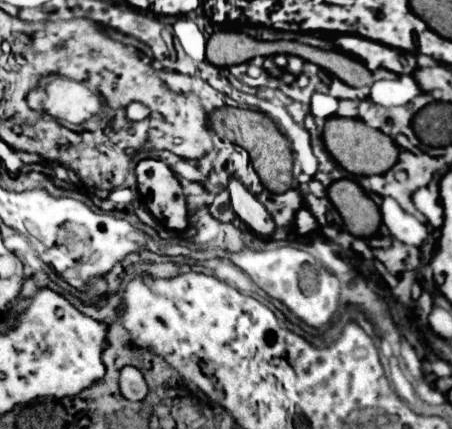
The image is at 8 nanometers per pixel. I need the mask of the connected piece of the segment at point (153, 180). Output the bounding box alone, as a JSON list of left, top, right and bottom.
[136,159,188,231]

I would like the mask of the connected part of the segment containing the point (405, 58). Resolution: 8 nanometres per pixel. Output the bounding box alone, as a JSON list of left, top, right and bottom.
[334,35,416,75]

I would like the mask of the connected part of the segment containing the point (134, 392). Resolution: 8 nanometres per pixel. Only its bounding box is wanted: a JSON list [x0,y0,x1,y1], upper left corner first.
[120,367,148,401]

